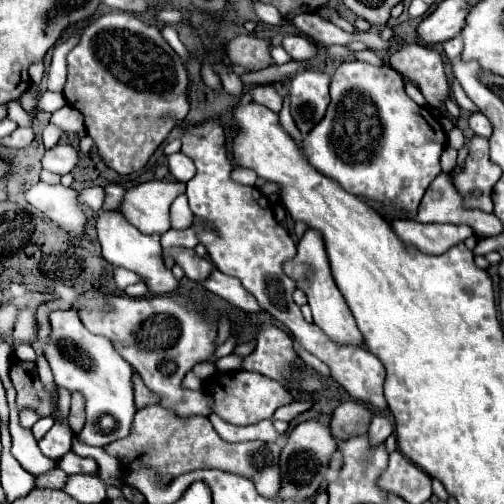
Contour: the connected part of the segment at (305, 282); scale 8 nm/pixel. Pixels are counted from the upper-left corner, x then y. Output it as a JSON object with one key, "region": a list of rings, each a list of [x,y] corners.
{"region":[[[306,230],[306,234],[298,242],[296,256],[292,260],[284,262],[284,272],[306,294],[308,306],[310,306],[312,316],[314,316],[314,324],[320,326],[330,340],[334,340],[340,346],[362,346],[364,344],[364,336],[358,330],[350,310],[346,308],[346,302],[342,298],[342,294],[338,292],[338,288],[336,288],[336,284],[330,276],[328,256],[326,256],[326,250],[324,250],[324,244],[322,244],[322,236],[318,232]]]}

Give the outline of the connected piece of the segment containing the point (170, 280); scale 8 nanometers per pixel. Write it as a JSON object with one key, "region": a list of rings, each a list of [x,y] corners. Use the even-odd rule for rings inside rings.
{"region":[[[116,210],[100,212],[96,230],[102,246],[102,258],[106,262],[110,262],[112,266],[128,268],[134,274],[138,274],[152,294],[174,294],[178,290],[178,280],[172,276],[172,270],[164,266],[158,234],[142,234],[138,228],[130,226],[130,222],[126,222],[126,218],[122,218]]]}

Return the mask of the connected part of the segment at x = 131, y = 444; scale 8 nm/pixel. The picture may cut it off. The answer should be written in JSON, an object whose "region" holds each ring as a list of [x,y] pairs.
{"region":[[[146,406],[140,408],[134,416],[132,432],[126,440],[118,440],[108,444],[106,454],[114,456],[120,466],[128,472],[150,468],[156,472],[156,482],[162,486],[170,484],[180,474],[198,470],[198,468],[216,468],[224,472],[232,472],[244,476],[254,482],[254,488],[260,496],[272,498],[278,492],[278,456],[280,446],[276,442],[224,442],[212,428],[208,418],[192,416],[178,418],[170,410],[162,406]]]}

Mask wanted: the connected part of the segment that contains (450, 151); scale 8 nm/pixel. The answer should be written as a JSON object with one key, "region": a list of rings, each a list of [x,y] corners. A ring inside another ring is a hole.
{"region":[[[446,148],[444,150],[444,154],[442,154],[442,172],[450,172],[450,170],[454,170],[454,166],[456,166],[456,156],[458,156],[458,152],[454,150],[454,148]]]}

